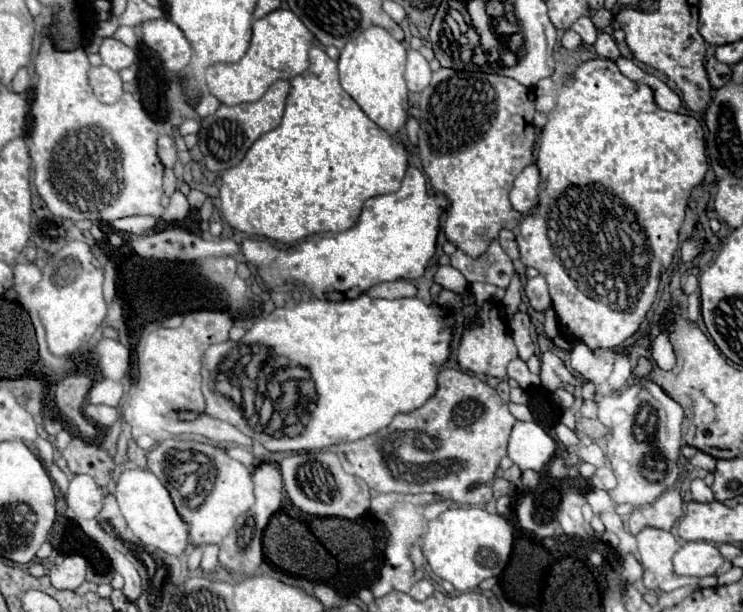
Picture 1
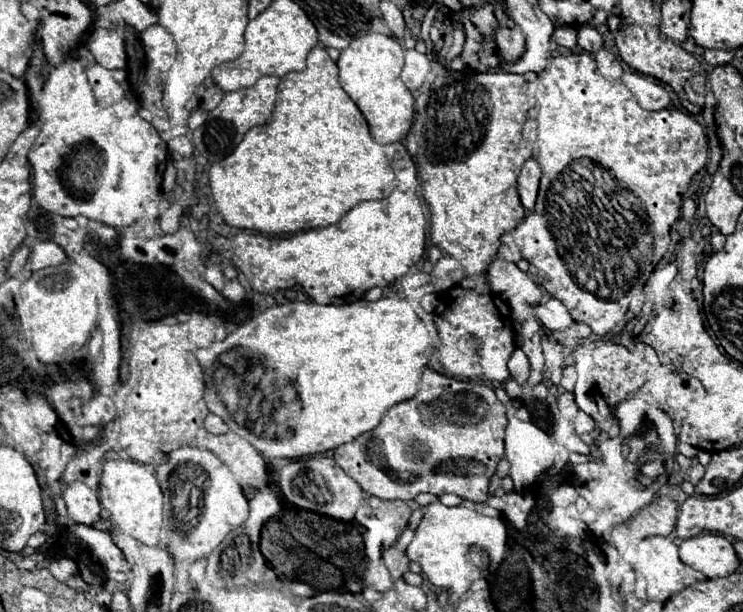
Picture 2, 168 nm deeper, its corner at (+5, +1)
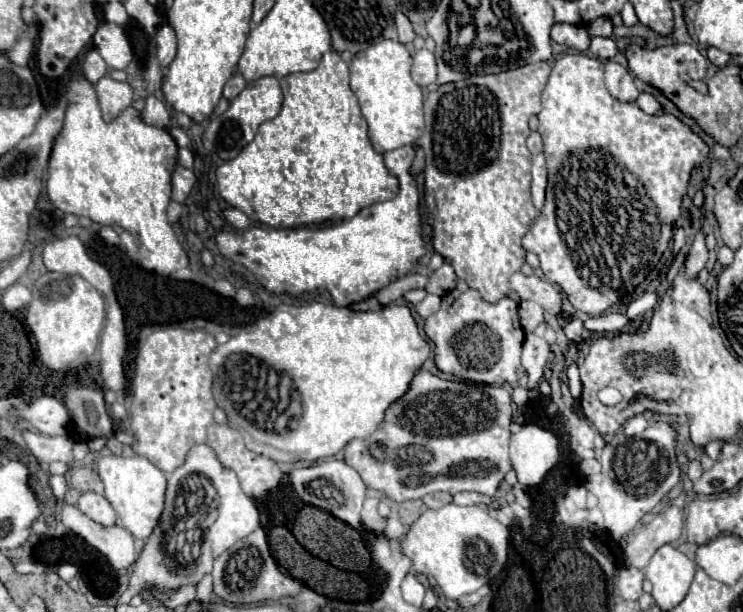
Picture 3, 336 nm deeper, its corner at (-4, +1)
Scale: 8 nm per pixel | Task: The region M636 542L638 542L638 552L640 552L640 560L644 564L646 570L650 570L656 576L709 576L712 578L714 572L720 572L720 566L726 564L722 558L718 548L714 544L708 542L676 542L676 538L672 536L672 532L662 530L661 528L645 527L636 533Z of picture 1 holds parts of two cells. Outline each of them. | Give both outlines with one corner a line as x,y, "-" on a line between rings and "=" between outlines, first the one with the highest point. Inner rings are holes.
645,527
636,533
640,560
646,570
656,576
668,576
673,573
672,557
681,547
672,532
661,528
=
684,542
672,557
674,576
709,576
720,572
720,566
725,566
718,548
708,542

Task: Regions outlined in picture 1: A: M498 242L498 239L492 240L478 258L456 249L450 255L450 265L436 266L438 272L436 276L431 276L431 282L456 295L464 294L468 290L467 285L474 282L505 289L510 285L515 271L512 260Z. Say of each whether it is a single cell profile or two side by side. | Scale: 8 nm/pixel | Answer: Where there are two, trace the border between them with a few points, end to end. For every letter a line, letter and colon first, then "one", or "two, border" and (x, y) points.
A: two, border (450, 265), (455, 267), (468, 283)

